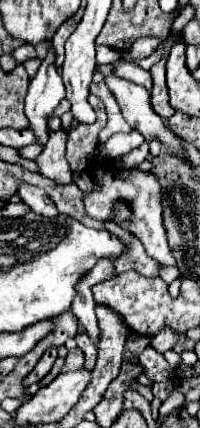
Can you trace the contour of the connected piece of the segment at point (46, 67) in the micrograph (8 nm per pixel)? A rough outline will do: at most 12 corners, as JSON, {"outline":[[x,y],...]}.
{"outline":[[52,43],[30,81],[24,113],[36,143],[48,141],[48,117],[64,99]]}

